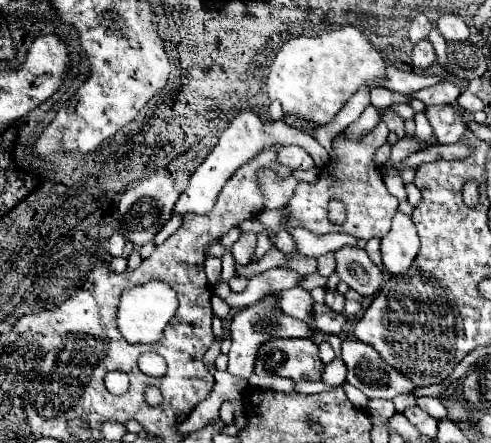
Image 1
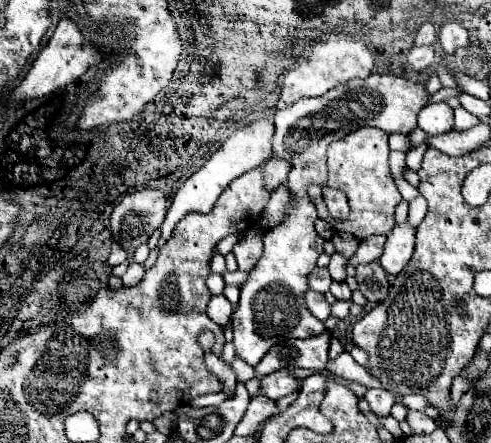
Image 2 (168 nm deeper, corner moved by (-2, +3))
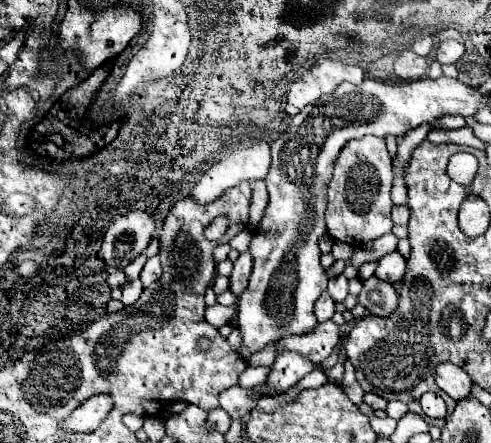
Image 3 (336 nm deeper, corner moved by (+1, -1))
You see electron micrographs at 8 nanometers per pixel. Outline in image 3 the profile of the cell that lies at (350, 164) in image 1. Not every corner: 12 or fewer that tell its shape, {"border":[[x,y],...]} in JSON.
{"border":[[350,140],[328,186],[326,228],[350,246],[392,230],[392,158]]}

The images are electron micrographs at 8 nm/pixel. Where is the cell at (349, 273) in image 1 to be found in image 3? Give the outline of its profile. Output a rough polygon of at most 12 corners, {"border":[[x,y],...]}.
{"border":[[376,276],[362,282],[358,300],[370,314],[386,318],[398,292]]}

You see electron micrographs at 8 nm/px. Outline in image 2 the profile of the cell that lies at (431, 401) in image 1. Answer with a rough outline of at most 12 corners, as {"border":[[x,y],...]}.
{"border":[[417,394],[399,396],[407,410],[425,410],[429,404]]}

